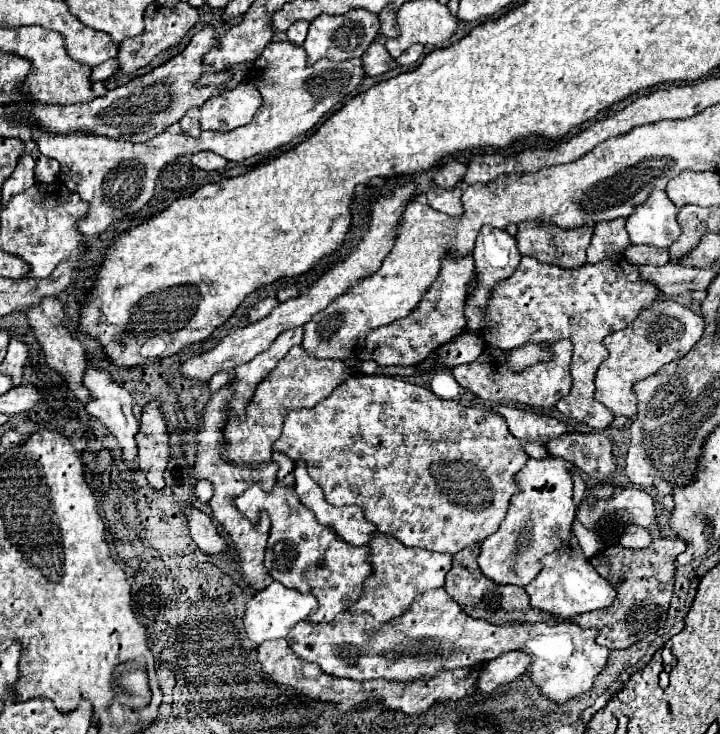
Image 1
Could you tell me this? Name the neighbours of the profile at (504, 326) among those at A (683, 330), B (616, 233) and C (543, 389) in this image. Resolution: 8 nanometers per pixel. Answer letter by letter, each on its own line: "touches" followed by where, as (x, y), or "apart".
A: touches (607, 356)
B: touches (605, 259)
C: touches (569, 366)

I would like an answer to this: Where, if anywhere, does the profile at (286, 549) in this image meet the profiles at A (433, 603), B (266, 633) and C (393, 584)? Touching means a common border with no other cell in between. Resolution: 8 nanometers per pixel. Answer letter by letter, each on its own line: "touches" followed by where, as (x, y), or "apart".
A: touches (325, 622)
B: touches (301, 592)
C: touches (365, 577)

